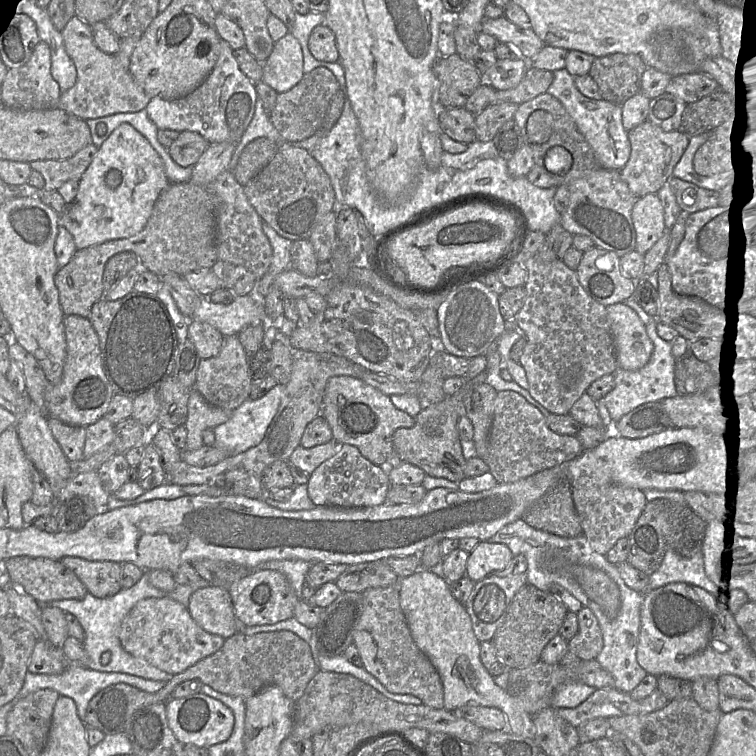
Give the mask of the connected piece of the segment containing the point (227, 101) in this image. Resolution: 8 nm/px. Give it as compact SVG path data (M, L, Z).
M221 38L219 59L198 88L175 100L164 100L160 97L150 99L145 109L158 129L197 132L210 144L237 144L241 140L255 113L257 91L255 84L240 70L233 51Z

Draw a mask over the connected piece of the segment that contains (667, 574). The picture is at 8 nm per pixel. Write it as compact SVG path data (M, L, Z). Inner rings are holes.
M667 550L659 569L649 576L647 591L670 583L687 583L708 592L717 588L705 574L701 552L690 558L683 558L674 550Z

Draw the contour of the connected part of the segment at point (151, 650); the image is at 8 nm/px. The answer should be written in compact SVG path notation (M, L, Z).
M170 597L140 600L122 621L119 639L126 652L171 675L180 674L202 659L213 655L225 642L224 638L203 630L193 620L188 608Z

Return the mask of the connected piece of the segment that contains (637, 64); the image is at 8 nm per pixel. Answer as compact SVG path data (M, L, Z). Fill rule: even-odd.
M615 53L595 58L588 75L598 85L602 99L613 104L622 105L629 98L640 92L641 78L647 68L638 54Z

